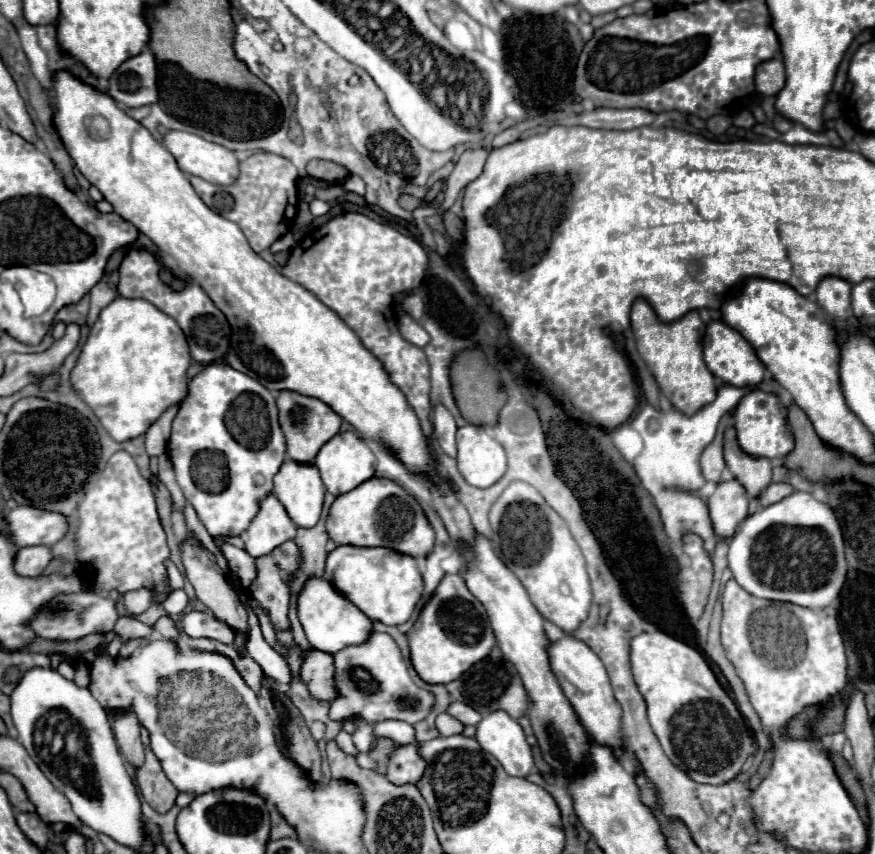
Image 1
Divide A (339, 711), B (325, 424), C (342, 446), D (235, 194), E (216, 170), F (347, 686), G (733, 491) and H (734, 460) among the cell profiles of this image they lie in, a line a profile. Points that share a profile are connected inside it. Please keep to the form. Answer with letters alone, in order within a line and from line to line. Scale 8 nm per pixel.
A F
B
C
D
E
G
H

